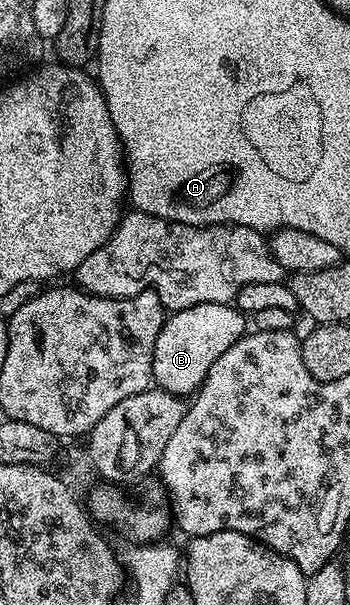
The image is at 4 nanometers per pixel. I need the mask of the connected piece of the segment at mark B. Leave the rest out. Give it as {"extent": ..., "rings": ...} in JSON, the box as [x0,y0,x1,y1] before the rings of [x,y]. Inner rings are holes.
{"extent":[153,303,246,396],"rings":[[[204,303],[172,312],[155,341],[153,383],[173,395],[192,396],[203,385],[211,365],[215,365],[246,331],[246,316],[227,303]]]}

